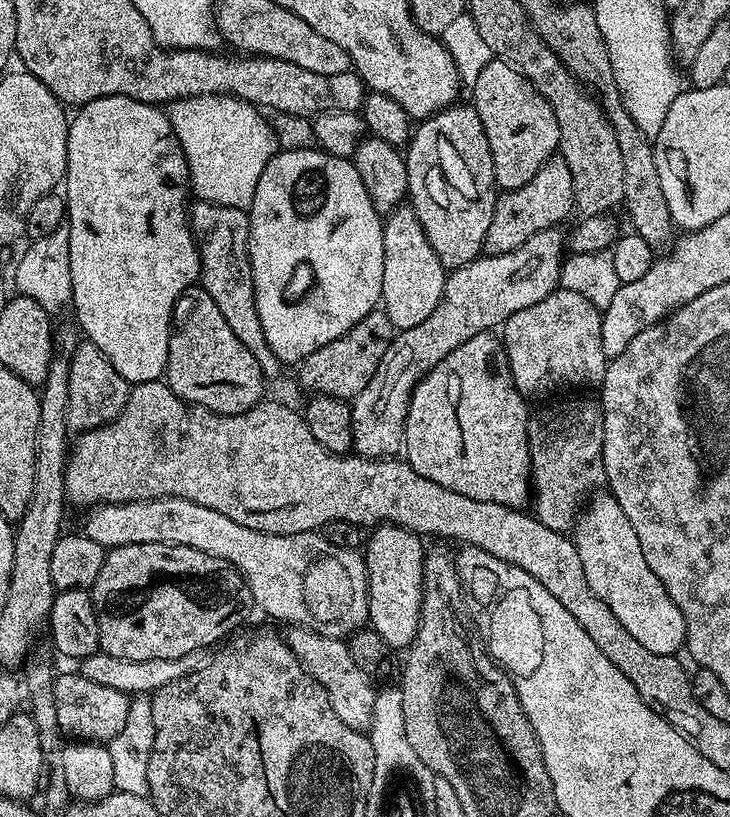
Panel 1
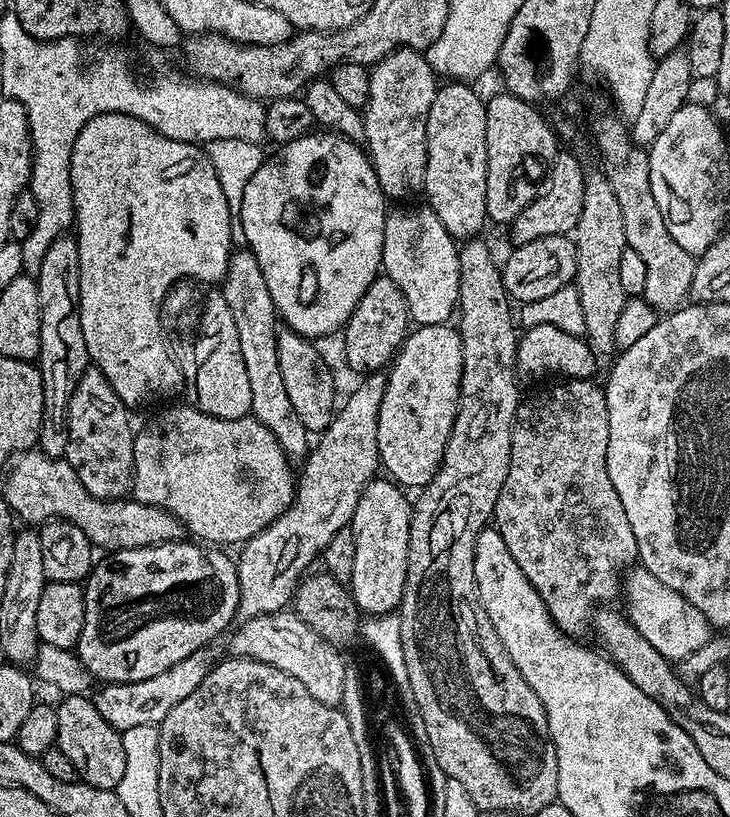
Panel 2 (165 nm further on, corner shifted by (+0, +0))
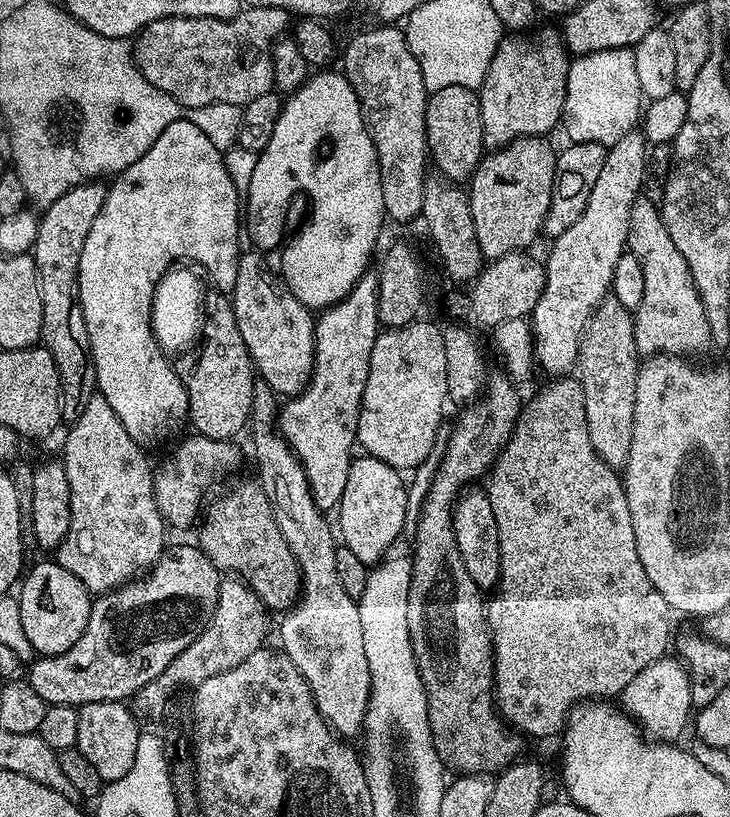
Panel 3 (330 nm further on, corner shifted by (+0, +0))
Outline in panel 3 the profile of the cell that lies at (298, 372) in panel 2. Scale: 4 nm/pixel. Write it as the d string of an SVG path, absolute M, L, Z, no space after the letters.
M245 251L240 257L240 265L238 266L238 282L234 282L234 290L230 293L232 309L234 310L234 318L238 318L238 334L242 334L242 342L246 342L246 350L252 359L252 366L255 375L259 377L263 383L269 384L272 391L280 398L291 398L296 396L303 390L308 383L312 381L312 371L314 370L314 358L316 357L316 320L314 319L313 309L306 307L302 302L298 302L298 298L294 298L294 294L290 291L287 284L278 275L277 269L272 268L263 260L265 257L259 251Z

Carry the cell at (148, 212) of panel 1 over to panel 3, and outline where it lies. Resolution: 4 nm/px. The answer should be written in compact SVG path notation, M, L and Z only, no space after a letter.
M187 118L170 122L170 126L166 126L166 130L162 130L162 134L158 134L154 146L150 146L150 150L146 150L146 154L142 154L142 158L138 158L138 162L131 164L125 172L119 173L107 185L107 190L108 194L104 199L102 210L98 214L98 218L94 218L94 226L90 226L90 234L86 234L86 246L82 246L82 258L78 262L80 305L84 311L86 334L90 342L90 354L96 371L96 388L99 395L104 396L106 402L110 402L110 410L114 410L114 414L118 414L118 422L122 422L122 426L126 426L126 434L130 434L130 438L134 438L136 444L141 446L160 444L163 440L170 439L183 424L186 424L188 420L188 390L182 376L180 380L179 374L172 369L171 362L167 360L169 357L163 348L160 348L159 342L152 332L152 299L155 298L155 290L160 279L167 274L170 268L181 262L191 262L193 265L201 264L208 271L209 277L207 276L207 279L209 281L212 279L216 283L215 291L217 293L230 294L234 290L234 282L238 282L238 266L242 255L242 247L240 248L242 193L236 189L235 179L228 172L225 153L216 148L214 142L210 142L210 138L206 138L206 134L202 134L202 130L198 130L198 126L194 126L194 122Z

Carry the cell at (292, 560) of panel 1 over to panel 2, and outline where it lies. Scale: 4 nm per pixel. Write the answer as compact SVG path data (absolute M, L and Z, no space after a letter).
M39 450L21 452L11 461L4 480L2 498L17 521L39 526L48 520L69 520L97 549L108 548L109 553L124 548L145 548L155 544L174 544L183 541L186 525L174 514L158 506L143 504L131 498L96 500L74 474L74 466L58 456L48 456Z

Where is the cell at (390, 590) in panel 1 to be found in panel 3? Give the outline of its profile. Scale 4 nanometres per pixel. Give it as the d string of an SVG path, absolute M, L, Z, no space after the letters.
M367 454L357 455L350 466L350 475L346 477L346 490L342 490L338 505L338 536L343 547L350 549L366 565L379 565L389 551L387 548L396 539L401 539L403 522L406 519L408 490L405 477L400 476L403 475L397 469Z

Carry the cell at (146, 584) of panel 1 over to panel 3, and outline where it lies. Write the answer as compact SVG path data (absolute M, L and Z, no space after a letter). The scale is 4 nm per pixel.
M195 543L180 544L177 548L169 547L145 575L130 581L129 584L123 584L120 588L115 588L113 592L97 595L92 602L90 622L86 622L86 630L82 630L82 638L78 638L78 642L74 642L74 646L70 646L70 650L66 650L60 656L40 656L33 659L30 664L32 669L29 670L28 676L26 675L26 682L32 687L34 694L38 694L38 698L42 698L47 705L71 704L79 706L90 702L127 701L135 696L138 690L142 690L142 686L146 686L146 682L154 682L154 678L158 678L158 674L162 674L162 670L166 670L166 666L170 666L170 662L174 662L174 658L178 658L178 654L182 654L182 650L186 650L186 646L190 646L190 642L194 642L194 638L198 638L202 634L202 630L207 628L210 618L214 618L214 610L218 606L218 590L221 579L220 569L214 566L214 562L210 562L210 558L206 558L206 554Z

